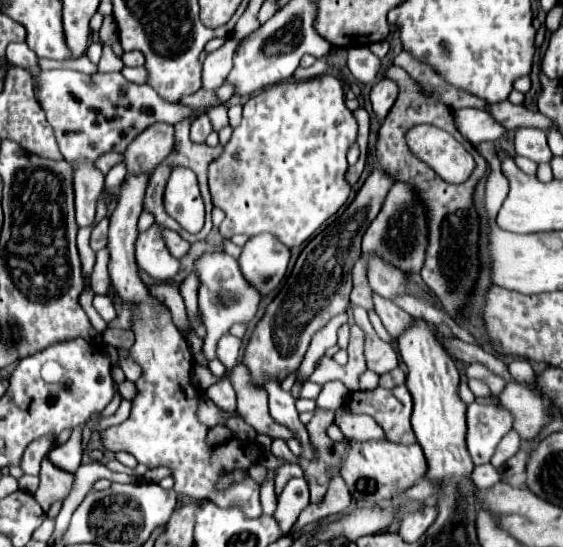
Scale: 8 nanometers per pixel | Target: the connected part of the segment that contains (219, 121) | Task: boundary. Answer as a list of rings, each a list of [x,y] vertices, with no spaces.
[[[221,106],[221,108],[217,108],[217,110],[213,108],[213,110],[209,112],[209,120],[211,120],[215,132],[219,132],[221,128],[225,128],[225,126],[227,126],[227,108],[225,108],[225,106]]]

